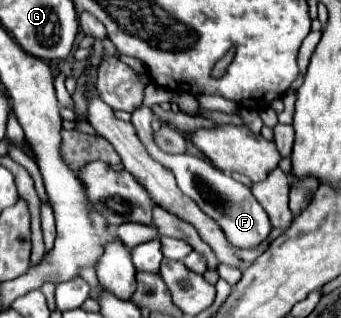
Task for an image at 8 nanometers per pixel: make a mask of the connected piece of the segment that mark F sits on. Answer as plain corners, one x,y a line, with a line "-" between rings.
148,107
136,109
132,113
132,125
138,133
138,139
144,143
146,151
166,169
170,169
176,177
176,183
180,187
180,191
184,195
188,195
210,219
214,219
220,229
224,231
224,235
228,237
228,243
238,247
238,249
256,249
272,231
270,219
266,215
266,211
262,209
262,205
256,201
256,197
250,193
250,189
246,185
242,185
240,181
234,181
228,173
216,169
212,163
194,157
194,155
170,155
164,153
152,139
152,111

